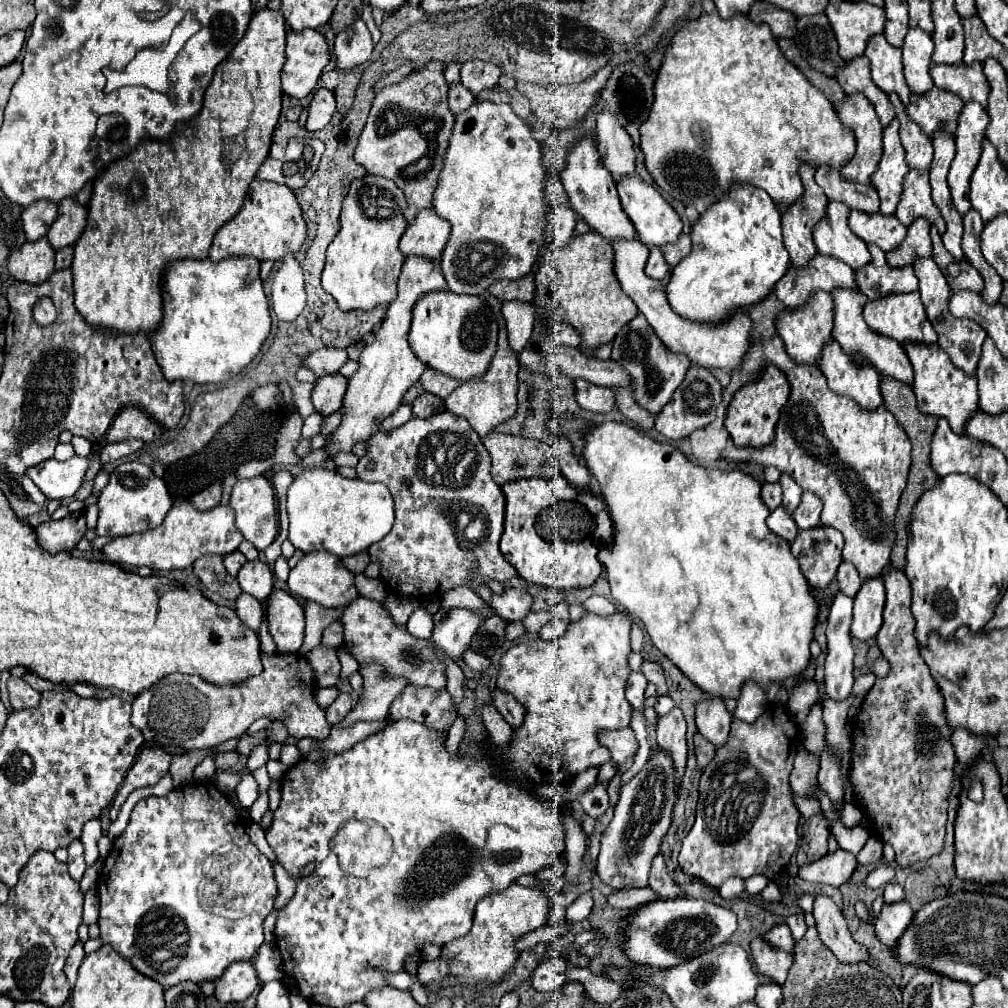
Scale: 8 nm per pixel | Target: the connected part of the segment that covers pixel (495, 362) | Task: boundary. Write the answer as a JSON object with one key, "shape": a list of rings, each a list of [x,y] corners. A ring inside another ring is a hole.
{"shape":[[[492,294],[486,298],[492,306],[492,310],[496,312],[498,316],[498,324],[500,324],[500,336],[498,336],[498,348],[496,348],[496,354],[490,362],[490,368],[484,372],[482,378],[476,378],[476,380],[470,380],[470,382],[464,382],[460,388],[456,388],[444,402],[446,402],[446,410],[456,414],[456,416],[462,416],[470,422],[470,426],[478,432],[478,436],[486,436],[488,432],[492,432],[498,424],[510,420],[516,412],[516,390],[518,390],[518,380],[516,380],[516,374],[518,374],[518,354],[512,352],[508,348],[508,340],[506,340],[506,330],[504,330],[504,320],[502,320],[502,314],[500,314],[500,300],[496,300]]]}

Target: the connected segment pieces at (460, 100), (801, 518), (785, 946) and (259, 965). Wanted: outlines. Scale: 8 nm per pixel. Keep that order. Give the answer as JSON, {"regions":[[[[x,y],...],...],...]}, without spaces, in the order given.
{"regions":[[[[462,82],[452,84],[450,90],[448,90],[448,104],[450,104],[450,110],[454,114],[458,114],[460,110],[466,110],[468,106],[472,106],[474,100],[476,100],[474,94]]],[[[804,492],[800,506],[794,510],[794,520],[798,528],[814,528],[820,524],[820,512],[822,500],[812,492]]],[[[786,922],[782,924],[776,924],[772,930],[768,930],[764,936],[762,936],[768,944],[780,948],[780,950],[788,950],[788,952],[794,952],[794,940],[792,940],[792,934],[790,934],[790,928]]],[[[274,942],[260,946],[254,968],[256,968],[258,978],[260,978],[262,982],[268,982],[268,980],[282,980],[282,978],[284,978],[282,958],[280,958],[280,952],[278,952],[278,948],[276,948]]]]}

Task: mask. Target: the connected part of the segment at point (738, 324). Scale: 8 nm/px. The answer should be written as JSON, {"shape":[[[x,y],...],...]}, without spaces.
{"shape":[[[632,238],[632,240],[612,240],[610,244],[612,244],[612,252],[614,252],[616,278],[622,286],[622,290],[636,302],[638,310],[646,316],[646,320],[654,328],[656,336],[666,344],[668,350],[686,354],[694,364],[704,366],[708,370],[714,370],[714,368],[736,370],[740,366],[748,346],[752,344],[752,340],[750,340],[752,322],[750,322],[746,312],[738,310],[736,314],[728,316],[720,324],[688,320],[688,318],[684,318],[672,310],[662,282],[656,282],[656,280],[646,276],[644,262],[648,256],[648,246],[644,242],[640,242],[638,238]]]}

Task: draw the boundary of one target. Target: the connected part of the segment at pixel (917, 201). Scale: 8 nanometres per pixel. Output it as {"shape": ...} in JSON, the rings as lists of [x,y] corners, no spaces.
{"shape":[[[908,170],[908,174],[904,176],[904,190],[896,208],[896,216],[900,218],[900,222],[904,222],[904,226],[910,226],[914,218],[924,216],[938,228],[940,234],[944,234],[946,222],[930,198],[928,170]]]}

